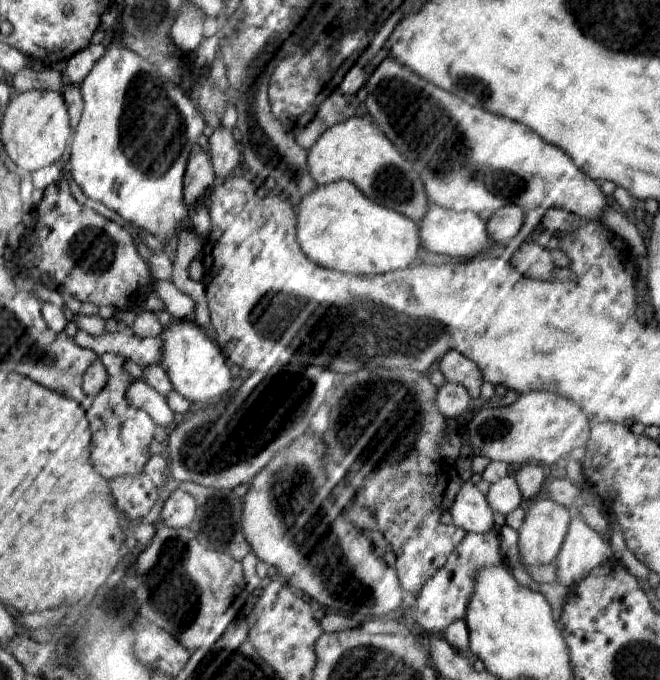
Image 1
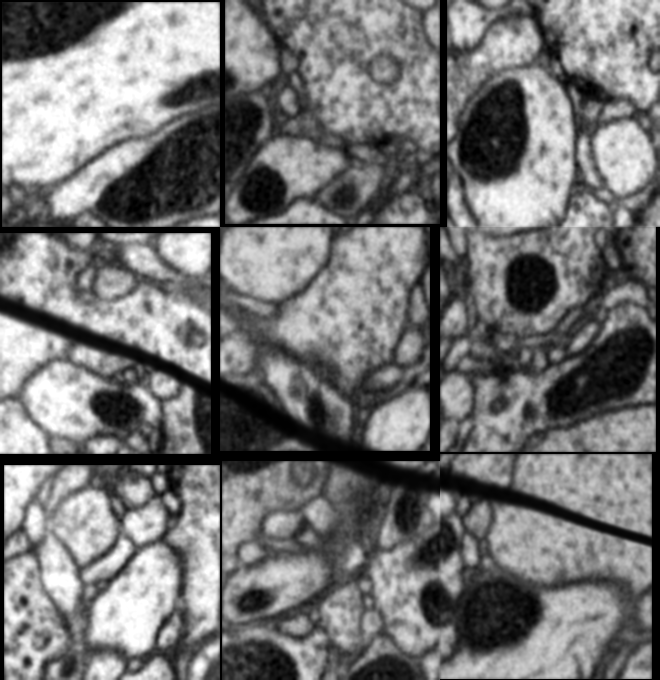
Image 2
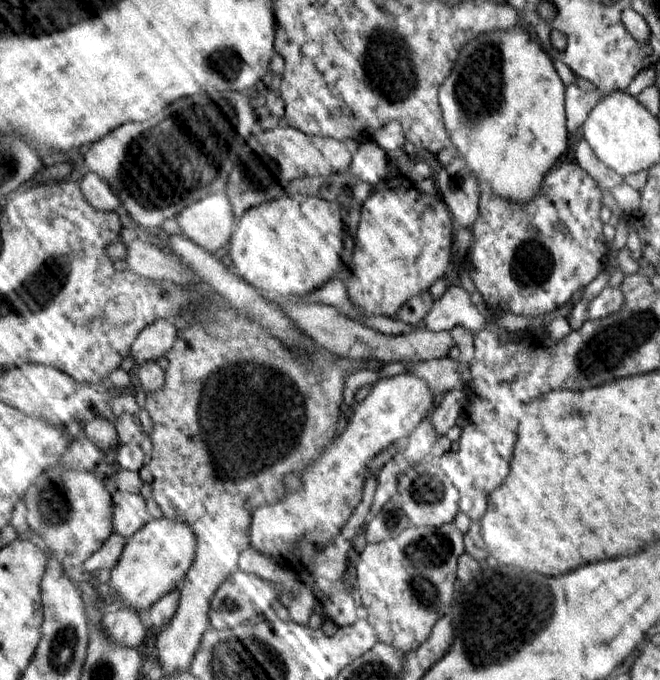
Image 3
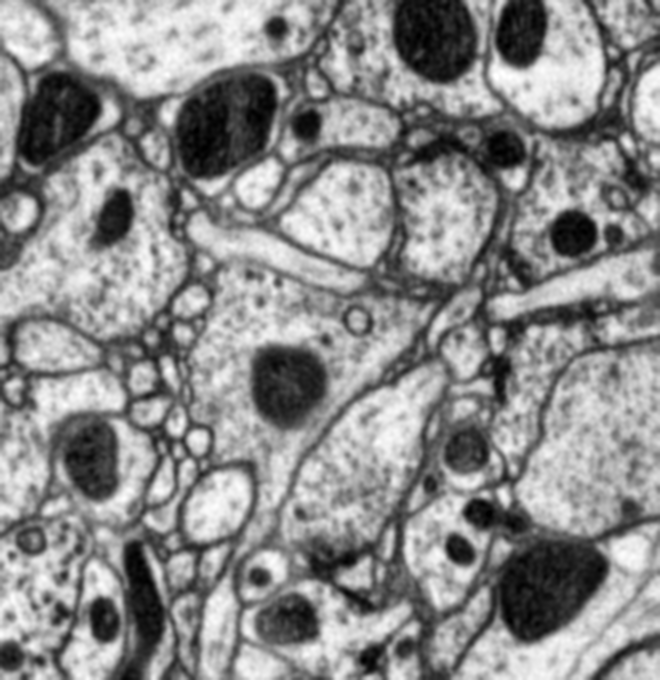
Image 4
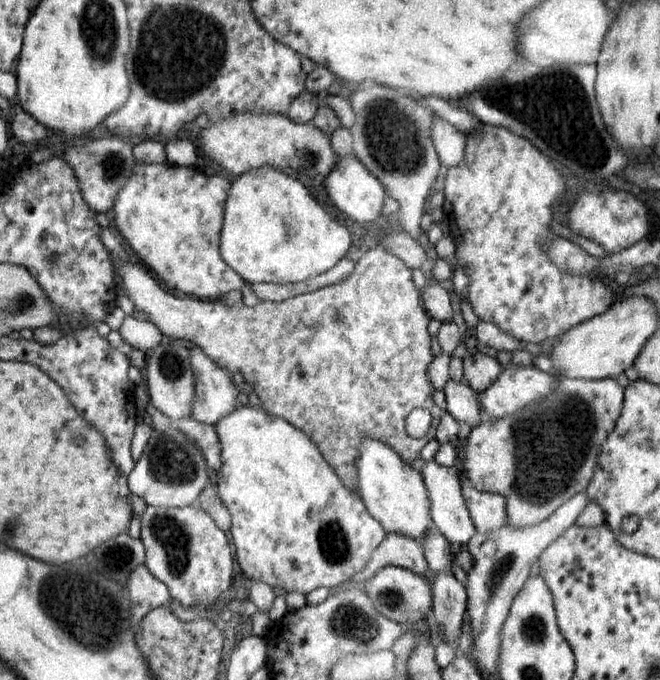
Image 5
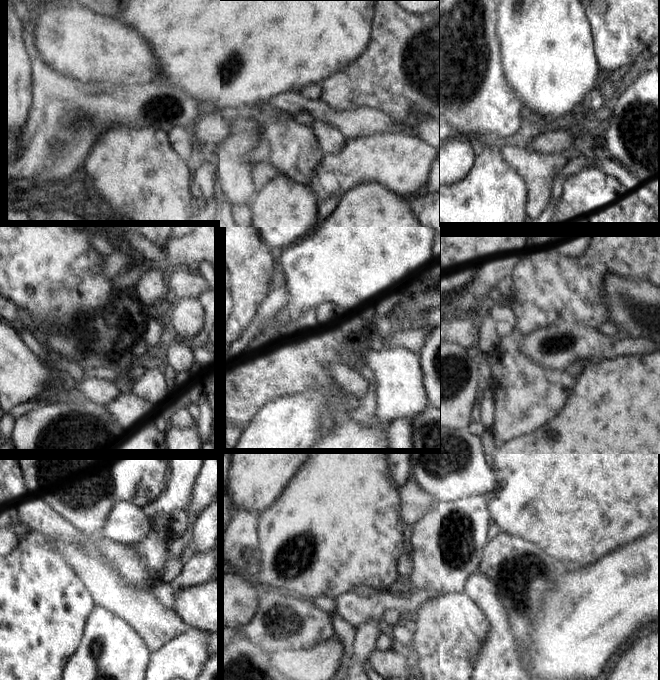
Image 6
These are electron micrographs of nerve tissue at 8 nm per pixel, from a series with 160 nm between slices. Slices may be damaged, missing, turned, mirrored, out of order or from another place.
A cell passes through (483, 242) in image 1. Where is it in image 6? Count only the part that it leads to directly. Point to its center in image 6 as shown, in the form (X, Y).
(286, 209)

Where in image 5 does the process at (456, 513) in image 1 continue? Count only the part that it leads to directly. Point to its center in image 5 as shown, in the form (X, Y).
(487, 511)

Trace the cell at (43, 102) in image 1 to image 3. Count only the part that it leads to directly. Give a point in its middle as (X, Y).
(629, 139)

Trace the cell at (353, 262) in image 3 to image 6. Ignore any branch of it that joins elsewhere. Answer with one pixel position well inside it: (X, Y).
(473, 243)

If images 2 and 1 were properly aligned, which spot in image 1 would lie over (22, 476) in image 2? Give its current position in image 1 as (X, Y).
(609, 478)

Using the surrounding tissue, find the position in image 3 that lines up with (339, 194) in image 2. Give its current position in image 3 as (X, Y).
(326, 181)

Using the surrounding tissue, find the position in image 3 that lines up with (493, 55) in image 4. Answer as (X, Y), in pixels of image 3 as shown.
(454, 86)

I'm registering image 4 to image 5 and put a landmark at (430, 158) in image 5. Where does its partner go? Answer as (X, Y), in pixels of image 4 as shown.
(196, 144)

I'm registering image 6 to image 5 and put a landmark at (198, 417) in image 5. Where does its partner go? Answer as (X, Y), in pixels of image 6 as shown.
(433, 407)

